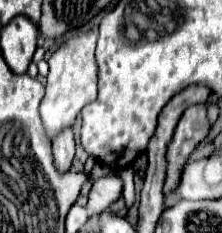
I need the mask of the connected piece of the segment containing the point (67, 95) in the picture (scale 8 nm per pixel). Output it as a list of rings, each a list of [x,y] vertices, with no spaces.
[[[98,29],[70,37],[64,43],[60,43],[58,49],[48,59],[50,73],[46,81],[46,95],[40,103],[40,117],[48,139],[54,139],[64,127],[72,127],[82,107],[96,99],[96,83],[98,83],[98,65],[94,59],[96,37],[98,37]]]

